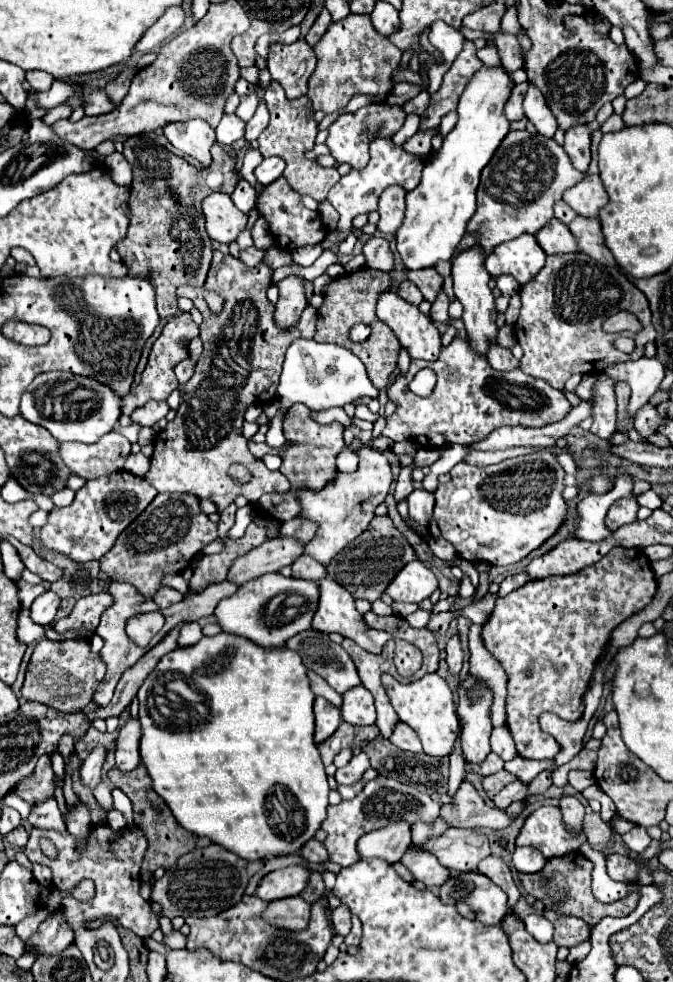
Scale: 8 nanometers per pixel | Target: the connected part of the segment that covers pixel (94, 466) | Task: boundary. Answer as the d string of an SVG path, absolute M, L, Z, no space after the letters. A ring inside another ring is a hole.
M112 430L94 444L62 442L58 454L74 474L92 480L122 470L130 454L130 442L118 430Z

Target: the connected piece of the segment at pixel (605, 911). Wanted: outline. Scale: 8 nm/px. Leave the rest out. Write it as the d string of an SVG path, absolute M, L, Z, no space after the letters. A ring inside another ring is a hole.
M572 852L570 856L560 856L560 858L552 858L546 862L546 866L542 868L542 872L534 872L534 874L518 874L524 890L534 896L536 900L544 902L546 910L554 910L558 914L570 914L570 916L578 916L582 918L586 924L594 926L598 924L598 920L602 920L604 916L628 916L636 904L638 904L638 894L628 894L626 898L612 902L612 904L604 904L598 902L592 896L590 890L590 880L592 880L592 868L594 864L584 858L580 852Z

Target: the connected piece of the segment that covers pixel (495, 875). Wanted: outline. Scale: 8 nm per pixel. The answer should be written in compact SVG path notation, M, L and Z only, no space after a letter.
M488 856L486 860L482 860L478 864L478 872L486 874L494 884L498 884L508 894L508 906L510 908L516 906L516 902L520 900L520 890L516 888L514 880L512 880L512 874L510 874L510 868L504 864L502 858Z

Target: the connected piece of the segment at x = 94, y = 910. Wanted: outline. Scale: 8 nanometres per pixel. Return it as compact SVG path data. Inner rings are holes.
M98 824L96 828L90 830L90 836L86 838L86 844L82 846L84 850L78 852L76 850L78 844L74 844L74 838L70 834L58 834L58 832L34 828L30 834L30 840L24 848L24 854L28 856L30 862L48 864L52 868L53 889L70 890L84 878L90 878L96 882L96 894L92 900L78 902L76 898L70 898L70 896L64 898L62 910L64 910L72 930L82 928L88 920L108 918L108 920L116 920L124 928L132 930L136 936L146 938L158 928L158 916L152 912L150 902L144 900L138 892L140 890L138 872L140 872L140 862L142 862L146 846L148 844L146 844L142 830L130 830L130 828L112 830L108 824ZM42 838L48 838L56 844L56 848L58 848L56 858L48 858L42 854L42 850L40 850Z

